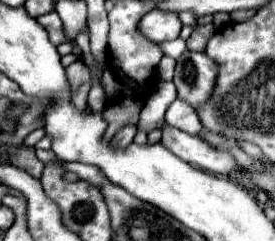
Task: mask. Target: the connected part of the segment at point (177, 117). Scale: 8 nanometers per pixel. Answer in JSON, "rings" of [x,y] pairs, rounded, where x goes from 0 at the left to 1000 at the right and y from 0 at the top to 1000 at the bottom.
{"rings":[[[636,411],[615,436],[615,452],[600,469],[600,502],[615,519],[673,544],[673,552],[695,552],[695,560],[716,560],[738,535],[738,519],[724,502],[724,477],[695,444],[680,444],[673,419],[658,419],[658,411]]]}

